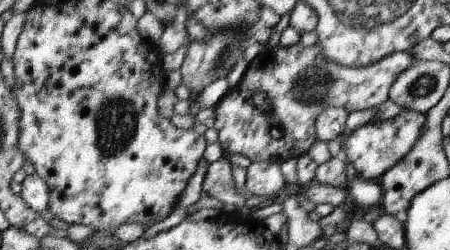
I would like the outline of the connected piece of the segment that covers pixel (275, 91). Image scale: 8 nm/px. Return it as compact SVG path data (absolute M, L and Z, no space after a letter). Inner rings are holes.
M316 43L308 47L302 47L299 44L293 45L291 48L265 47L260 54L248 62L238 83L229 89L228 93L215 105L213 128L217 130L217 136L213 140L219 143L227 154L242 154L245 158L249 158L250 162L275 161L281 163L288 158L297 158L304 155L311 148L311 144L316 141L314 122L321 114L323 107L343 108L348 113L378 107L387 100L388 88L393 84L395 76L399 72L403 72L405 68L409 68L413 61L410 51L399 51L383 56L381 60L377 60L369 66L347 67L327 60L327 56L323 56L323 52L319 51ZM255 92L261 92L265 96L265 100L269 102L267 112L255 108L249 102L249 98Z

